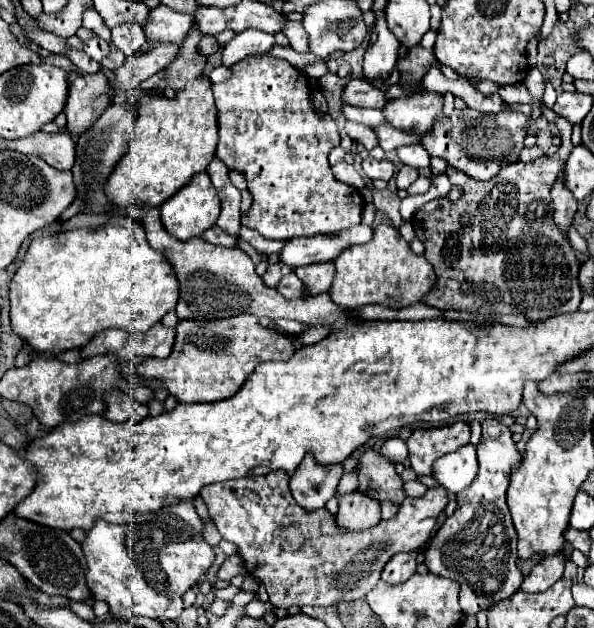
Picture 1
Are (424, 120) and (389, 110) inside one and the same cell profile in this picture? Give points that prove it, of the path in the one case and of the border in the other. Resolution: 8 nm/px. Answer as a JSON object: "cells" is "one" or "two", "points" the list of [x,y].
{"cells":"one","points":[[407,112]]}

